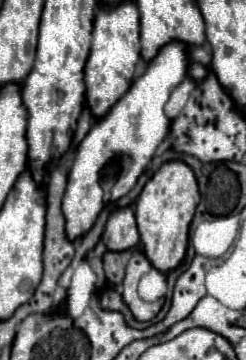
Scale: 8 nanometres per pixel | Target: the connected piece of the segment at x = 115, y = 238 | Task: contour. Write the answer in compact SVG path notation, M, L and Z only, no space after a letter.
M132 207L116 209L110 213L106 229L102 233L102 241L110 251L126 251L138 245L138 229Z

